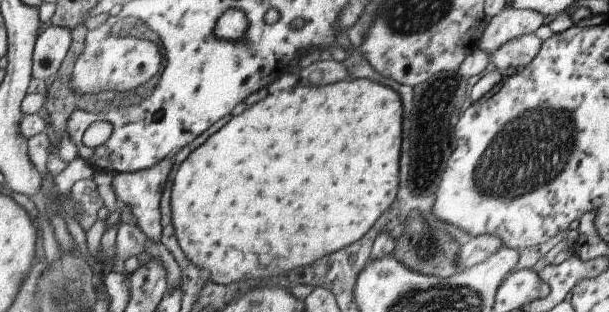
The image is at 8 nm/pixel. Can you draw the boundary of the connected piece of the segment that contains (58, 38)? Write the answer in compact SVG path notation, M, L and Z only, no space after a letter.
M49 23L43 26L33 49L33 77L42 81L52 77L60 69L70 45L72 33L68 27Z

